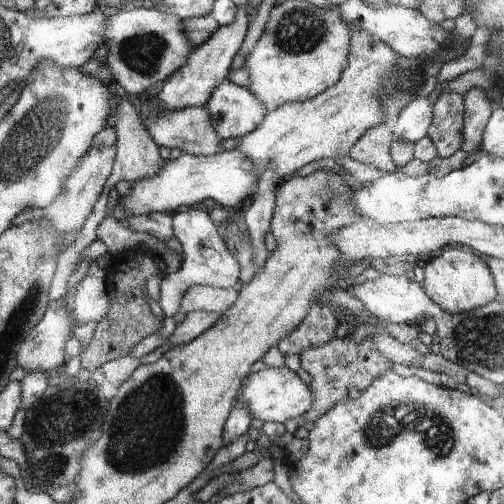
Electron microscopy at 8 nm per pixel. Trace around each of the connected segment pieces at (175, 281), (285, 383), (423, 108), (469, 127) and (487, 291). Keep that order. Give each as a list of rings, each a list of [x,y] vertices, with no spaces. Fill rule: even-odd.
[[[189,208],[184,212],[173,213],[173,236],[180,241],[184,252],[181,268],[177,273],[161,276],[154,286],[159,294],[158,304],[165,317],[173,317],[179,311],[184,293],[194,285],[210,285],[217,289],[232,289],[239,287],[240,267],[238,261],[226,248],[217,226],[204,210]]]
[[[269,367],[258,372],[248,374],[248,382],[244,382],[244,394],[240,394],[239,403],[246,404],[248,414],[255,426],[264,422],[286,422],[302,416],[314,404],[314,395],[297,372],[292,372],[288,367]]]
[[[428,96],[414,98],[398,113],[395,126],[392,128],[394,138],[418,142],[427,135],[432,124],[433,104]]]
[[[472,87],[464,95],[464,120],[463,136],[464,142],[460,149],[471,154],[480,149],[482,133],[490,116],[494,105],[492,104],[487,92],[478,87]]]
[[[446,247],[443,249],[444,252],[440,256],[434,257],[423,267],[425,276],[422,283],[423,289],[432,302],[450,314],[458,314],[482,308],[488,302],[496,300],[495,277],[491,268],[488,268],[488,264],[480,256],[464,248]]]

